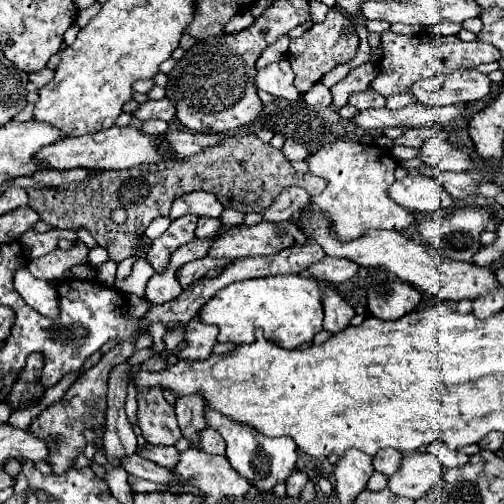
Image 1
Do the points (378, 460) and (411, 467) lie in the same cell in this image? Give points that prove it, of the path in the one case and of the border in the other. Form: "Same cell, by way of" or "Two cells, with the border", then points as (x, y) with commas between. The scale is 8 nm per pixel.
Two cells, with the border (389, 478), (400, 468), (404, 455)

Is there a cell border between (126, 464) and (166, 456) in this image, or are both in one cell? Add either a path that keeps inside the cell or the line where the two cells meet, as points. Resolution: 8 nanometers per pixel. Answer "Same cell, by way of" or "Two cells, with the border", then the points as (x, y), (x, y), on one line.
Two cells, with the border (136, 454), (140, 454), (140, 457), (148, 458), (150, 461), (153, 461), (154, 463), (161, 465), (162, 467), (167, 467), (168, 469), (172, 470)

